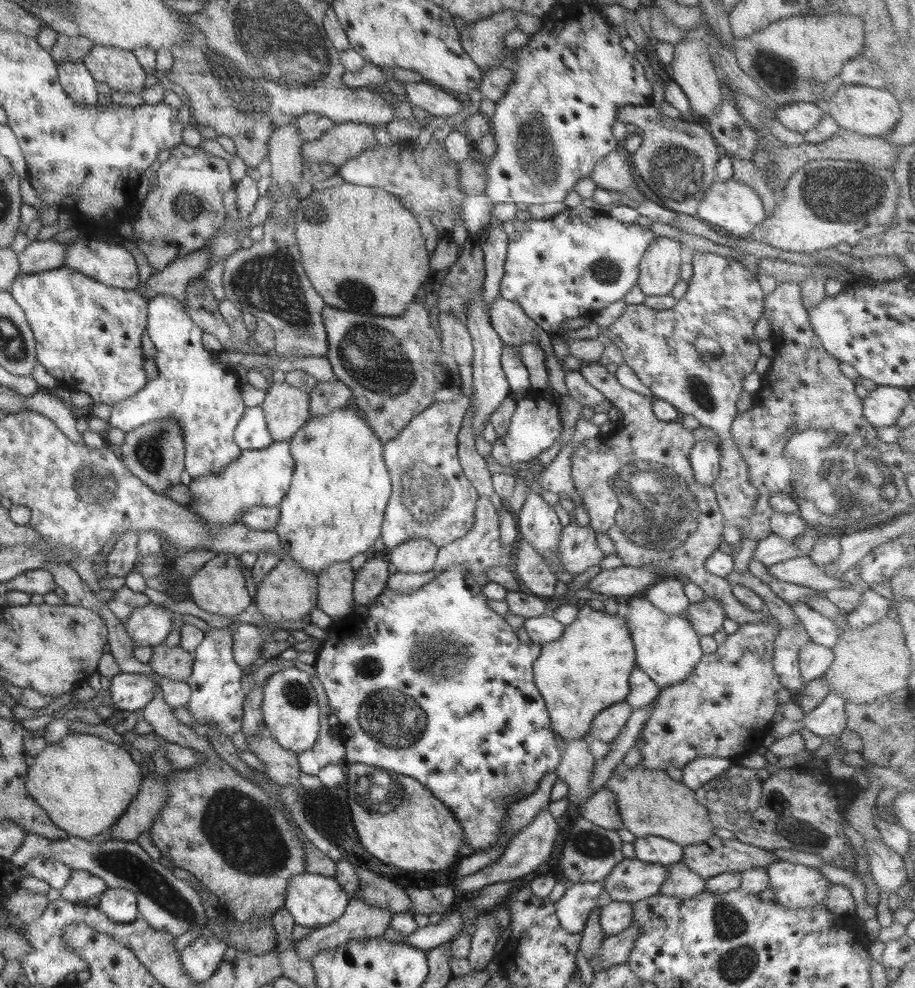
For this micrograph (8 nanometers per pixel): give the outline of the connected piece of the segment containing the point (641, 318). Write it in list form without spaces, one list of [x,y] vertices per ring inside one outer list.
[[[695,250],[692,268],[686,293],[669,311],[654,310],[644,303],[627,304],[620,317],[610,326],[602,327],[600,332],[618,346],[626,365],[652,391],[653,398],[668,402],[682,416],[694,416],[701,426],[708,427],[711,434],[720,437],[721,471],[712,484],[712,490],[726,522],[732,523],[741,532],[745,525],[743,520],[754,514],[754,504],[760,494],[750,484],[748,466],[734,443],[731,427],[739,414],[736,403],[743,392],[744,378],[755,371],[756,362],[762,355],[754,325],[764,316],[765,292],[755,274],[735,258]]]

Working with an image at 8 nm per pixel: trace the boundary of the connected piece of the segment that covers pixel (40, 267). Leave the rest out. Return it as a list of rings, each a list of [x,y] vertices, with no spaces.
[[[56,239],[30,241],[24,251],[17,254],[21,261],[22,273],[41,273],[63,266],[65,244]]]

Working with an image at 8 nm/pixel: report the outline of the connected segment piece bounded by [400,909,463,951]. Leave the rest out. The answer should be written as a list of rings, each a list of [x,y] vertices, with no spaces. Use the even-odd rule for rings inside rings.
[[[454,910],[450,911],[446,915],[443,916],[442,920],[438,922],[438,924],[424,926],[424,928],[417,928],[412,934],[409,934],[408,936],[404,936],[406,938],[406,942],[400,942],[404,943],[406,945],[413,946],[414,948],[419,948],[420,950],[430,950],[434,949],[437,946],[440,946],[441,944],[444,944],[445,942],[448,942],[449,940],[453,940],[461,930],[462,928],[462,912],[460,910]]]

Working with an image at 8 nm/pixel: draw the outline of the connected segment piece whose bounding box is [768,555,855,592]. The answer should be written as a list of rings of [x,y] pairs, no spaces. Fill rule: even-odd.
[[[808,555],[773,564],[768,567],[768,572],[784,583],[807,586],[818,592],[839,588],[855,589],[848,581],[826,576]]]

